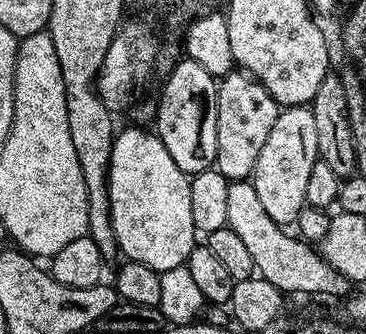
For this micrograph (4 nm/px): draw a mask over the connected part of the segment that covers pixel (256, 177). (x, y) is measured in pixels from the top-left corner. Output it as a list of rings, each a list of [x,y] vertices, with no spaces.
[[[292,105],[284,108],[279,114],[277,123],[269,131],[269,139],[265,139],[265,147],[261,147],[261,155],[257,155],[255,170],[250,175],[250,183],[257,189],[258,198],[270,219],[282,227],[290,226],[298,219],[298,213],[307,205],[305,186],[309,183],[309,171],[313,171],[313,163],[320,160],[317,143],[317,126],[313,123],[313,111],[305,105]]]

